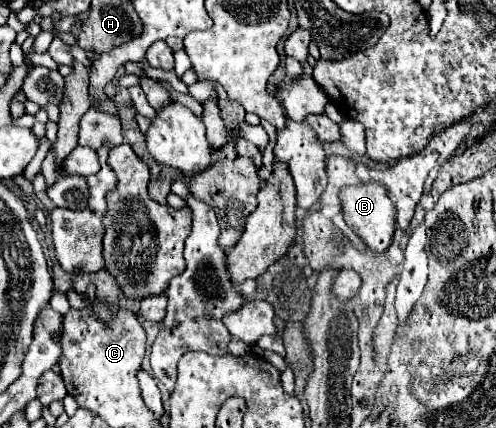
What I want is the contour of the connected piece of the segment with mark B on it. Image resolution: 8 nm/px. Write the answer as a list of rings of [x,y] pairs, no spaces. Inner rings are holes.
[[[374,181],[354,185],[354,187],[342,187],[340,201],[342,201],[346,225],[350,229],[354,229],[354,233],[368,245],[370,251],[374,251],[376,255],[384,253],[390,247],[392,235],[396,231],[396,209],[394,209],[394,203],[388,197],[386,189]]]

